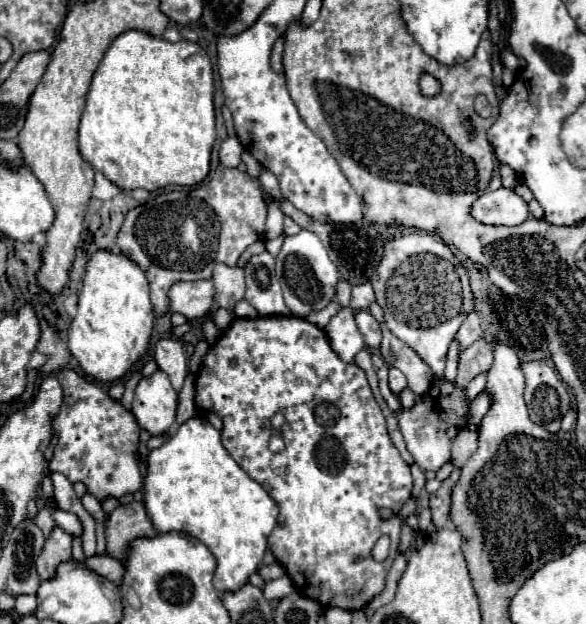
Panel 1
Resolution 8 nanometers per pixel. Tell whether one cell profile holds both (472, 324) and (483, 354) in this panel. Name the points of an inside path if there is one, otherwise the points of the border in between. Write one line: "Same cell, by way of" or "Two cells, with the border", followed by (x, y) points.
Two cells, with the border (460, 352), (463, 352), (465, 349), (468, 349), (471, 345), (473, 345), (473, 343), (476, 343), (479, 339), (484, 338)

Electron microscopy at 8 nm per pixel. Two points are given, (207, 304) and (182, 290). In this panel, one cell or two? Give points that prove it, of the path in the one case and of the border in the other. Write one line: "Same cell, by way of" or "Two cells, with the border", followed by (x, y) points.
Same cell, by way of (187, 307)

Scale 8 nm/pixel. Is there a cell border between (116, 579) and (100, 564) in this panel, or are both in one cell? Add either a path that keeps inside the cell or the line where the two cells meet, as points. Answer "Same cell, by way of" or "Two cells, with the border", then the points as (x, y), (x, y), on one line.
Same cell, by way of (112, 567)

